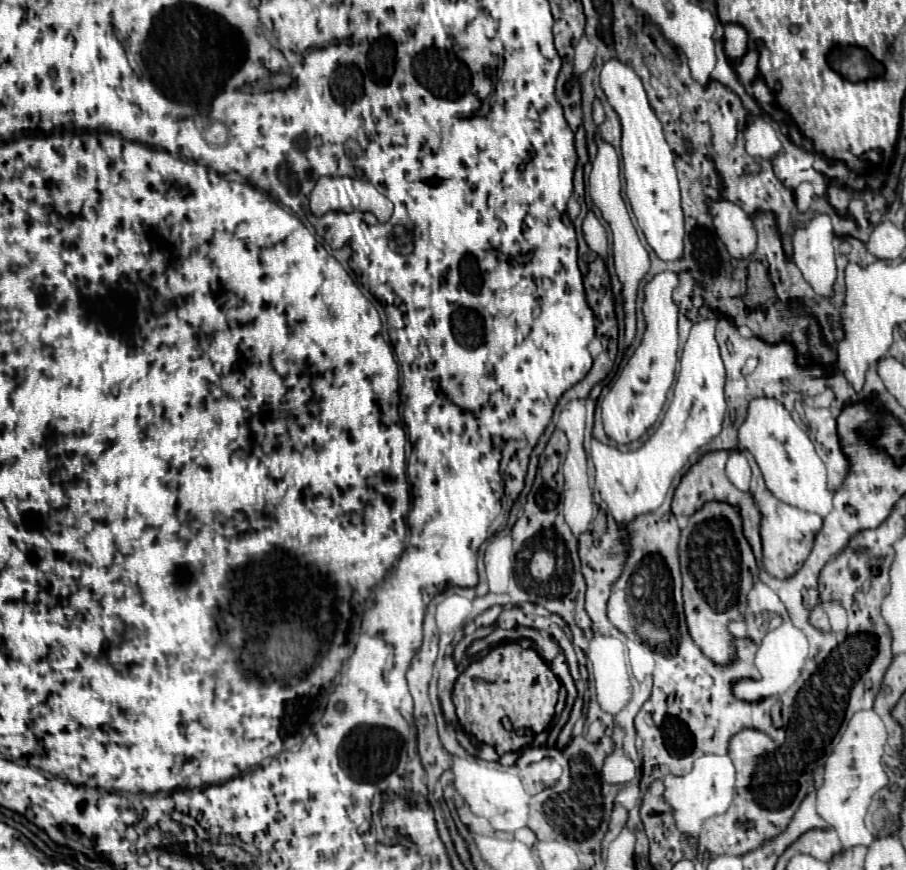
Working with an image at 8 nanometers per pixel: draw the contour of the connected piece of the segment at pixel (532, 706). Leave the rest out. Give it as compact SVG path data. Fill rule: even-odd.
M517 643L493 647L483 659L471 663L455 681L453 705L463 731L473 733L479 741L493 745L497 755L519 751L541 733L553 713L559 695L559 679L547 669L547 663L533 649L523 649ZM491 717L499 717L493 723Z

